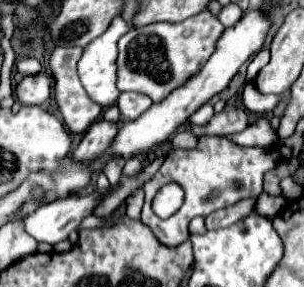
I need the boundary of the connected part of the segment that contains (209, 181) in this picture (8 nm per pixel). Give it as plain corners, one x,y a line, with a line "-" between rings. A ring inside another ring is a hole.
200,137
198,147
184,151
170,151
160,171
144,185
144,205
142,205
142,223
152,227
156,239
168,247
184,243
190,233
188,225
194,217
206,217
222,207
230,207
246,197
258,197
262,193
264,175
282,161
278,145
270,147
242,147
232,143
228,137
-
166,183
178,183
184,189
184,205
170,219
160,219
150,209
152,197

